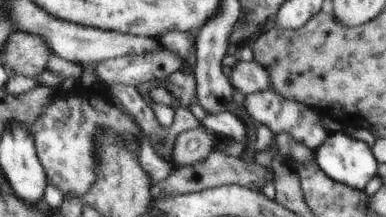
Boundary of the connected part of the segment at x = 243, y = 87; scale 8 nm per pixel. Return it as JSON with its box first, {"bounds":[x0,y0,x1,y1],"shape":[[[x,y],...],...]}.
{"bounds":[228,62,271,96],"shape":[[[237,62],[231,67],[228,82],[232,88],[237,88],[244,96],[271,89],[271,82],[266,68],[257,62]]]}

